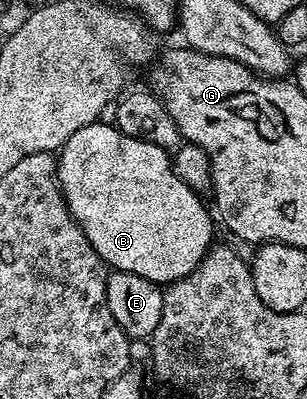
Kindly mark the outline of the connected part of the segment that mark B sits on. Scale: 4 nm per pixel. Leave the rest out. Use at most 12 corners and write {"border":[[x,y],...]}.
{"border":[[98,120],[56,155],[106,267],[178,282],[214,245],[170,151]]}

